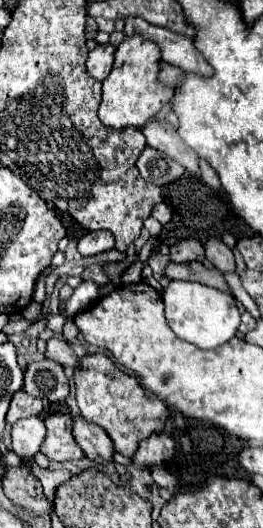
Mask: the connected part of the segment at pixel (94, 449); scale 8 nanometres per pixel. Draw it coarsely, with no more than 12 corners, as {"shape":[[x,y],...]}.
{"shape":[[84,418],[74,420],[74,438],[98,466],[112,462],[110,436]]}

